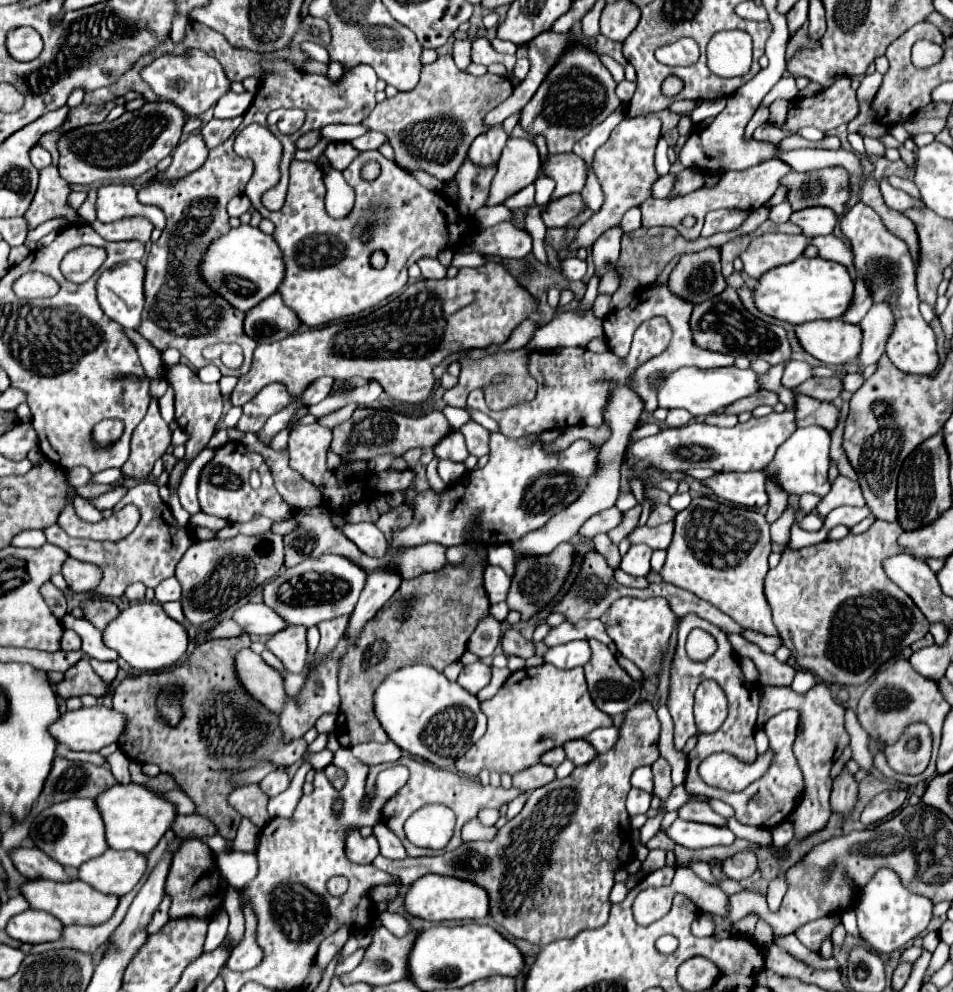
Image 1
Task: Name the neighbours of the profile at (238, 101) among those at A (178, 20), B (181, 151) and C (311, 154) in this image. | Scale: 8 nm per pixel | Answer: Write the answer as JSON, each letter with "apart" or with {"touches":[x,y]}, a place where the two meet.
{"A":"apart","B":"apart","C":"apart"}

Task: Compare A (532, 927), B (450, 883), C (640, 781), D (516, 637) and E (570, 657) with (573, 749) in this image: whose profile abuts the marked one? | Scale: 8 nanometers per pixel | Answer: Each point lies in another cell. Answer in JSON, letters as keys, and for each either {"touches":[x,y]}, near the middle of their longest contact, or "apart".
{"A":{"touches":[589,761]},"B":"apart","C":"apart","D":"apart","E":"apart"}

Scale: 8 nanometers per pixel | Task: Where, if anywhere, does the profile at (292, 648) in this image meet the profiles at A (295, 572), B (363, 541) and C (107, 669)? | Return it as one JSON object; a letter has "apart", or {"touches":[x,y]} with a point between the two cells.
{"A":{"touches":[297,625]},"B":"apart","C":"apart"}

